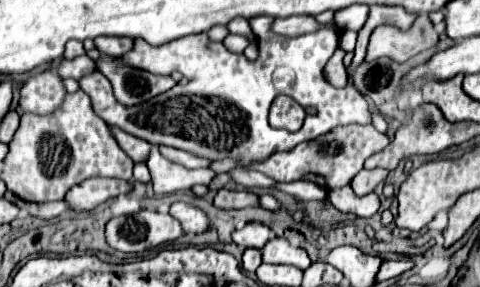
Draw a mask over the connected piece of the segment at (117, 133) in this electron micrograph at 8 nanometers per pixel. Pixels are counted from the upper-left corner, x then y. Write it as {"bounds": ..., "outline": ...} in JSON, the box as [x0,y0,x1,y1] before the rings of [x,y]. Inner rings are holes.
{"bounds":[110,127,150,161],"outline":[[[110,127],[110,131],[114,133],[114,139],[118,141],[118,145],[134,159],[134,161],[146,161],[148,153],[150,153],[150,143],[146,143],[144,139],[138,139],[126,131],[122,131],[120,127]]]}

